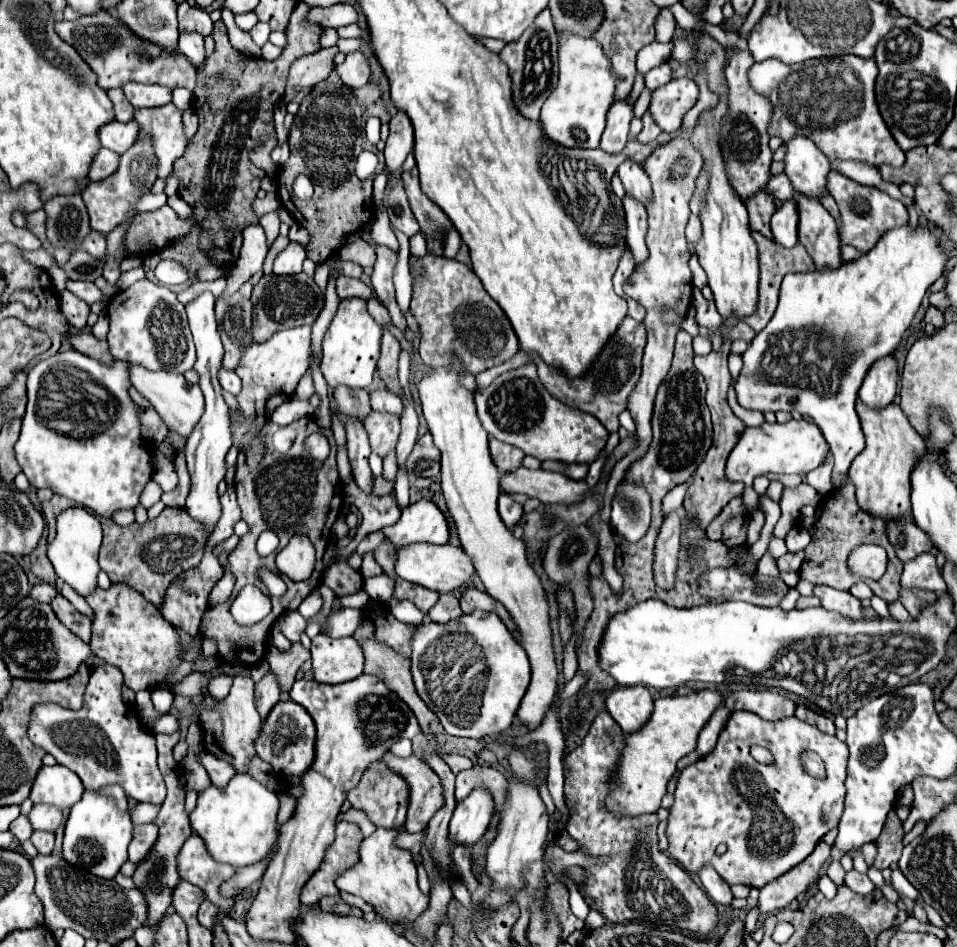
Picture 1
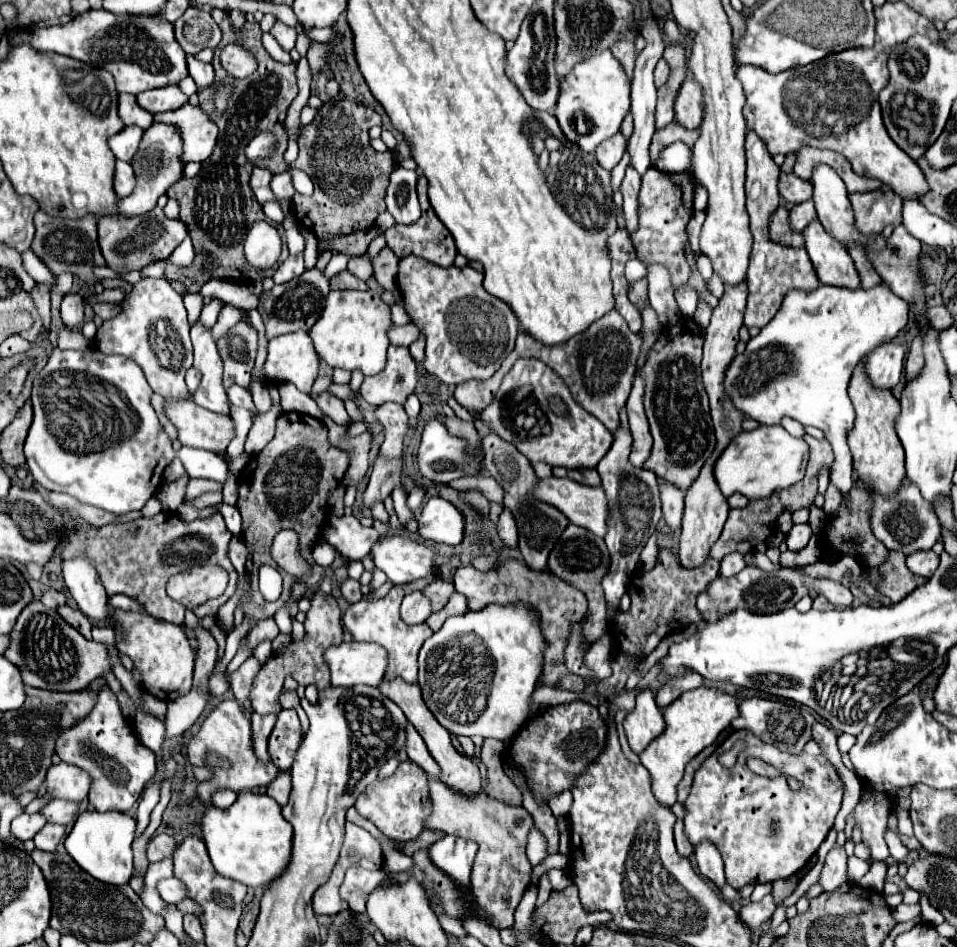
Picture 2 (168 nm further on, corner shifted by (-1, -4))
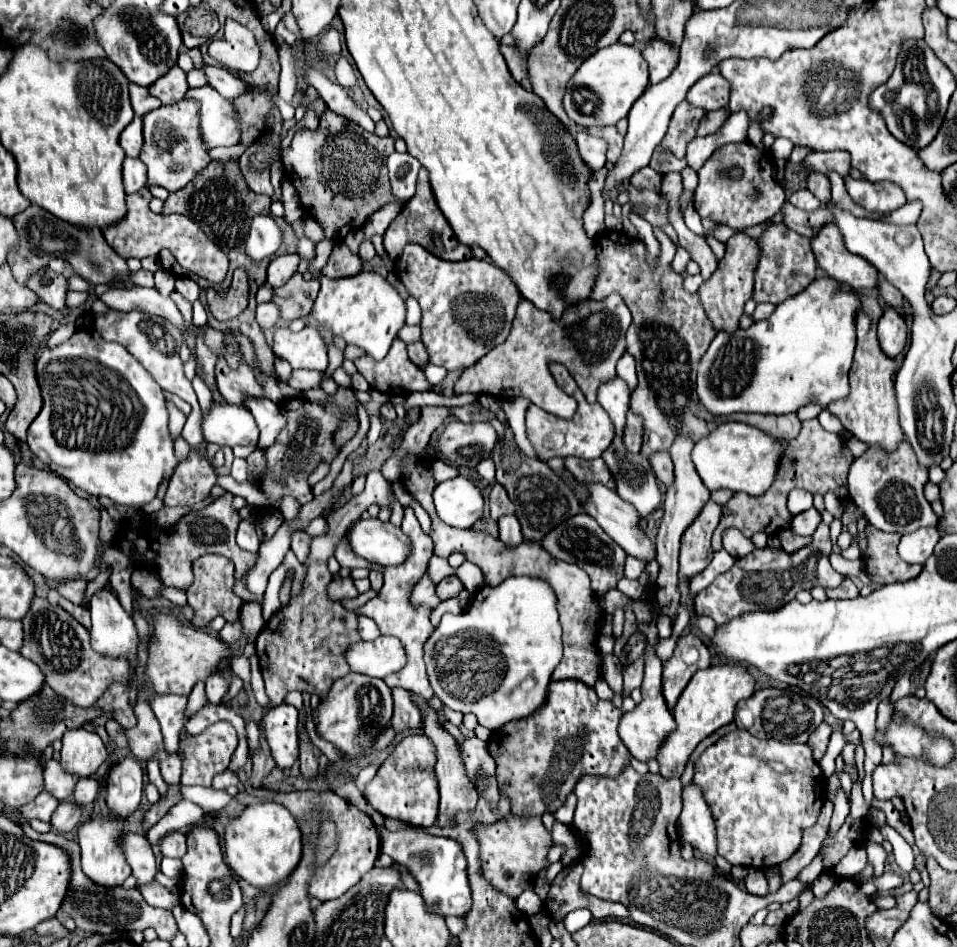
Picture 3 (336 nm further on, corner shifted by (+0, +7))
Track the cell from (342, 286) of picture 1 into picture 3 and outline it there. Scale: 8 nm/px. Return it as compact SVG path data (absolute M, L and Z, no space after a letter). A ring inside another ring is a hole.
M337 243L331 251L327 265L323 267L323 275L331 279L351 277L351 275L357 275L361 269L363 269L361 259L355 253L351 253L351 249L345 243Z

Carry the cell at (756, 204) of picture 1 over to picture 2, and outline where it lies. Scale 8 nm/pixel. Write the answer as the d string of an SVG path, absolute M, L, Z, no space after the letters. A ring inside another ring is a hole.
M778 208L770 220L770 238L782 246L794 246L802 248L804 246L804 236L802 232L792 232L788 224L788 210Z

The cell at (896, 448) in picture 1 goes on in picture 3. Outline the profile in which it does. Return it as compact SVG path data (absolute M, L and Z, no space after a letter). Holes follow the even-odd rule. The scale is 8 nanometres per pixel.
M861 293L863 309L859 311L859 317L855 321L857 325L857 347L853 357L853 367L849 371L849 385L851 393L847 401L835 401L835 405L829 405L827 409L843 423L843 427L855 435L859 441L867 443L869 447L881 447L887 453L897 451L899 443L905 439L903 431L899 427L897 409L895 409L895 391L893 391L893 379L897 371L897 363L889 357L883 357L883 351L879 349L877 341L877 321L883 315L883 309L877 303L877 297L869 293Z

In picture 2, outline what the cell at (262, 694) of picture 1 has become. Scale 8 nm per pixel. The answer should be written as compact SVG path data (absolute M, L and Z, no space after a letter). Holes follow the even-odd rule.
M276 714L252 716L252 740L254 740L254 750L256 750L256 760L260 760L260 764L272 762L268 756L268 736L274 728L274 722L276 722Z

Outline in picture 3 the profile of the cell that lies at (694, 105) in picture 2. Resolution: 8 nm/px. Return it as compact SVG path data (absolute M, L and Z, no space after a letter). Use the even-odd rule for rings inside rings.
M713 71L689 89L687 101L705 111L721 109L729 103L729 83L717 71Z

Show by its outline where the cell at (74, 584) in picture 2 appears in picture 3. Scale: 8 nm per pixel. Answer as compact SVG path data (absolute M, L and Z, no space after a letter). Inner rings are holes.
M101 589L91 597L91 647L103 655L137 653L137 629L131 615L127 615L115 593Z

